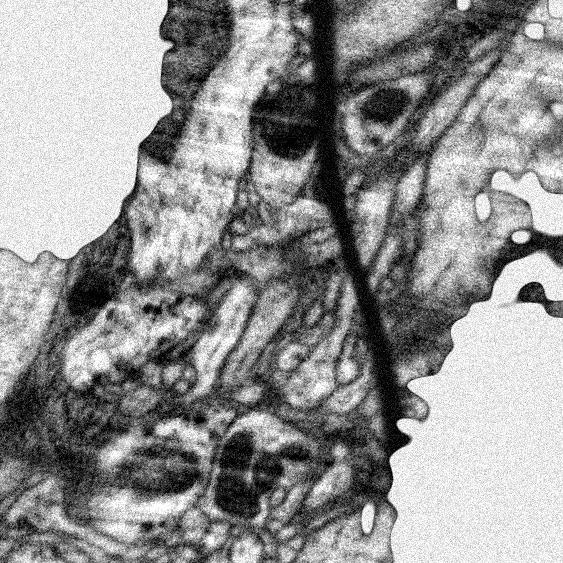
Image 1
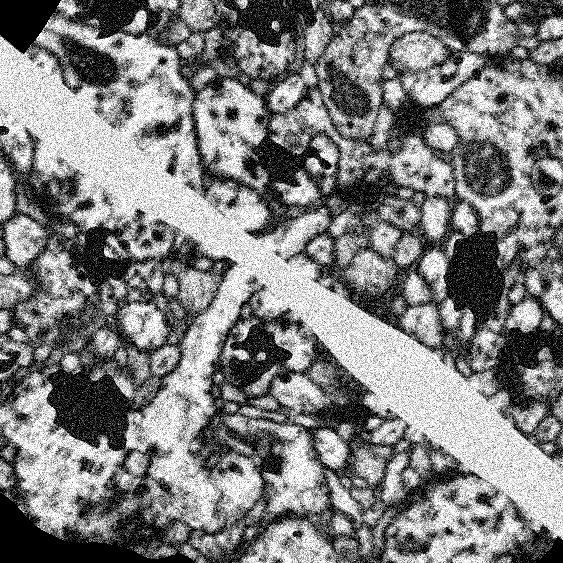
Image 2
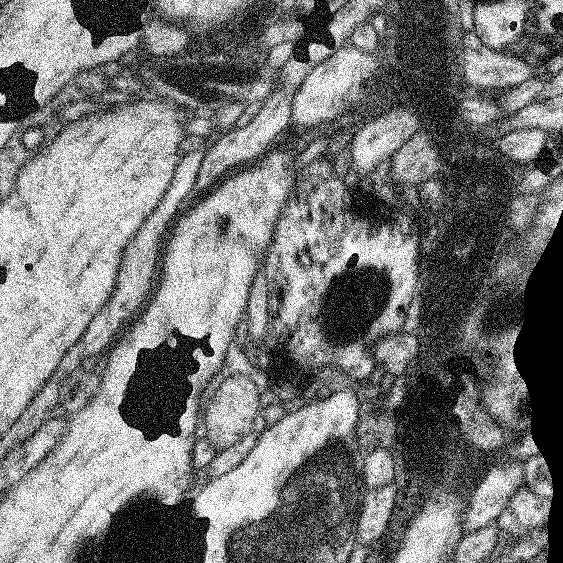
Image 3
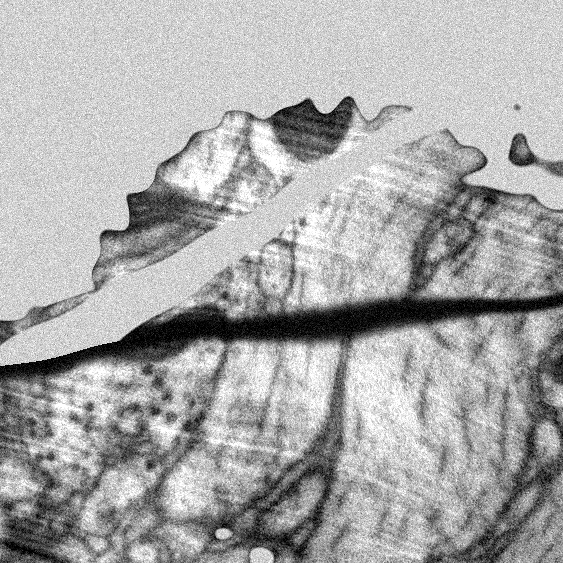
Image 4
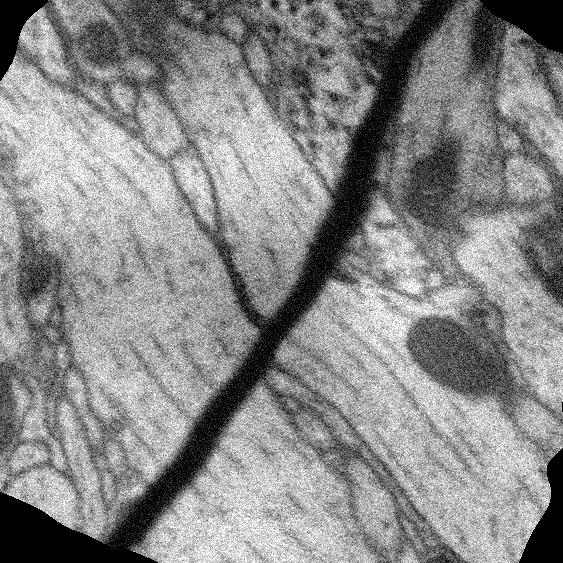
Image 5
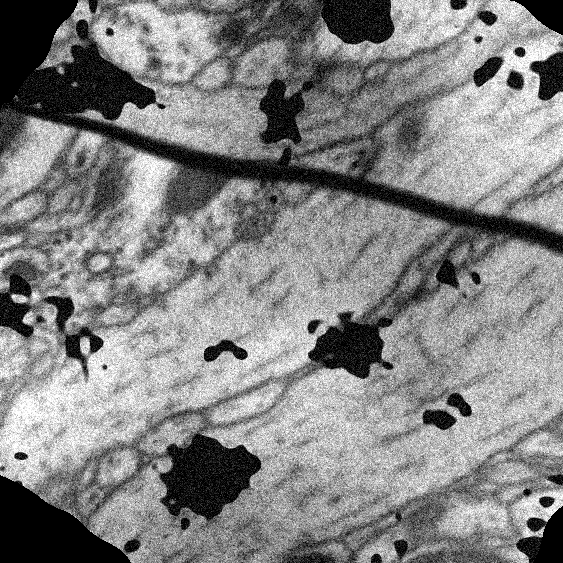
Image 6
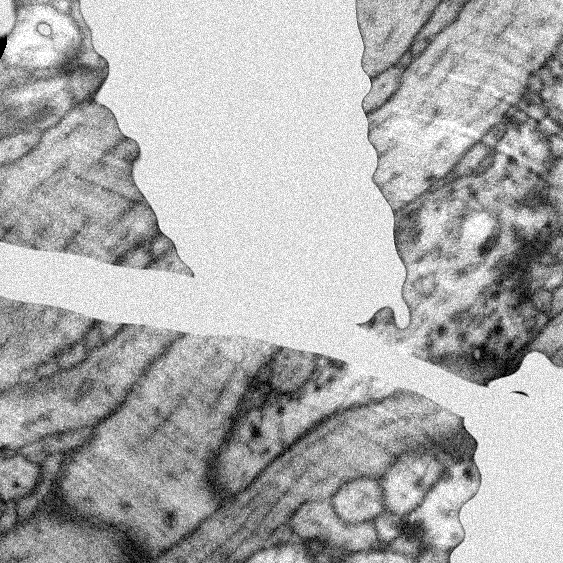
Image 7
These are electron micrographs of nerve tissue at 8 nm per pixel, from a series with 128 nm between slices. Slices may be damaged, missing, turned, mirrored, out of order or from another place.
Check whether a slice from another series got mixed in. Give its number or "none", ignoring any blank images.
2

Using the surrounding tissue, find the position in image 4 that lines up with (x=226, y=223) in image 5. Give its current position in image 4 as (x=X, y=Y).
(x=320, y=416)

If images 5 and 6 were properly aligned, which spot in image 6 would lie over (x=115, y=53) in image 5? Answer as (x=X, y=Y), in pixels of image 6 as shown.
(x=81, y=466)

